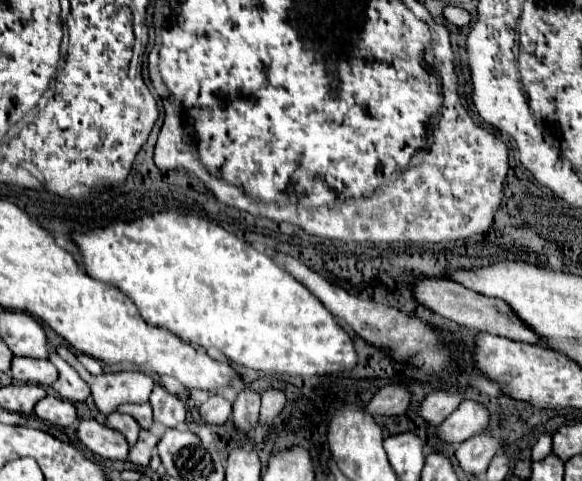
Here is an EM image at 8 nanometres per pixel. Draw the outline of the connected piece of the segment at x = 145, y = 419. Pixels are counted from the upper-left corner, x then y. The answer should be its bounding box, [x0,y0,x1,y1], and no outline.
[117,403,153,429]

